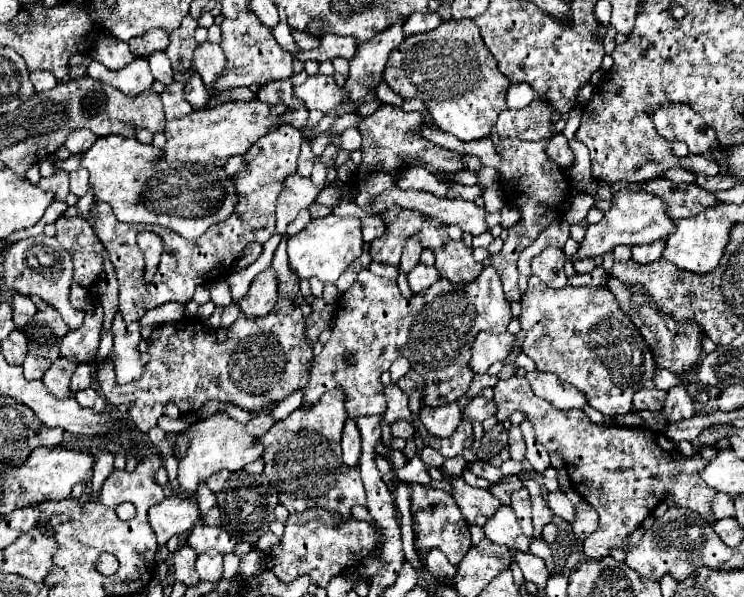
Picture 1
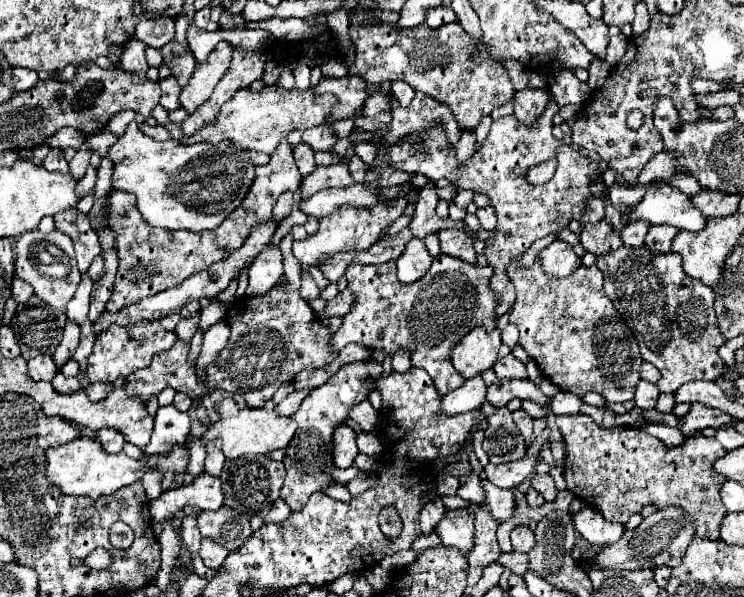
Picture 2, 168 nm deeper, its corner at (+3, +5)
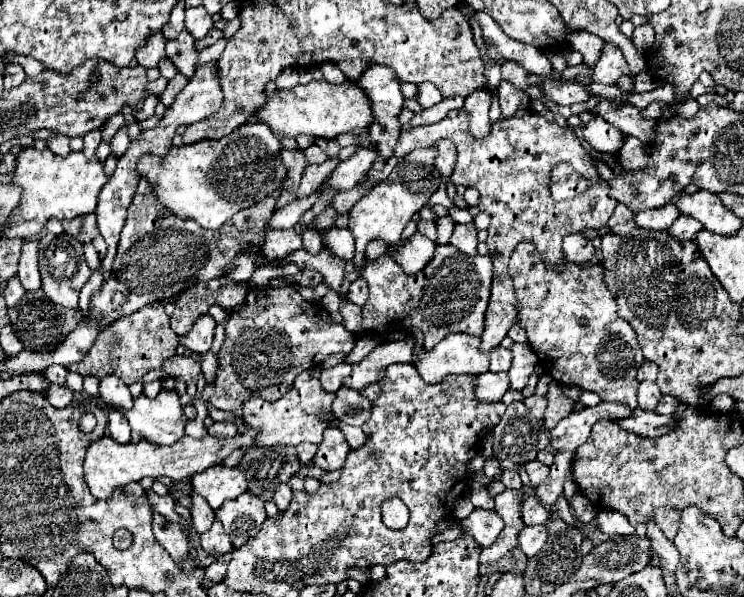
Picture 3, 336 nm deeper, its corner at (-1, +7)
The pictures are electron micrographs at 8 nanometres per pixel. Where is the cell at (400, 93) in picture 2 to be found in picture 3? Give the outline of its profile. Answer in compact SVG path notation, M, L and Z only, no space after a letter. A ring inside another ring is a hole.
M424 82L418 86L418 94L416 94L416 102L422 106L422 108L430 108L434 104L438 104L442 100L442 94L438 92L438 88L430 82Z

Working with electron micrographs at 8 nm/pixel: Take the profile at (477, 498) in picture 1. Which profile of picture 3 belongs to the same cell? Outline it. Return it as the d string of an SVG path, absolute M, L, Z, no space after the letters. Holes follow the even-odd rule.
M526 494L524 500L522 500L522 520L524 524L544 524L546 520L550 518L548 510L532 496L532 494Z

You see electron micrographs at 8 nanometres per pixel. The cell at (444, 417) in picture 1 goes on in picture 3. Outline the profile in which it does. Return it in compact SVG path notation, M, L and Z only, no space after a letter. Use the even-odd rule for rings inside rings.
M484 372L474 376L474 398L478 402L498 402L508 390L508 374Z

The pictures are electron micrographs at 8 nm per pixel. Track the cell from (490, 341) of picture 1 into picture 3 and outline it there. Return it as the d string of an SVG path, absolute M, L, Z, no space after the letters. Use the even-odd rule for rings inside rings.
M450 334L432 352L418 356L416 368L420 376L434 384L442 382L450 374L482 374L488 372L490 352L480 350L480 338L468 334Z

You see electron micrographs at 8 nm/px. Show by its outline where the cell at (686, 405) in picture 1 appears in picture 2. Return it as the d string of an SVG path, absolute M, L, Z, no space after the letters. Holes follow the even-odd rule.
M622 246L596 256L596 266L604 274L606 296L638 338L642 358L660 370L662 378L656 384L660 392L676 392L684 382L696 378L722 376L724 362L718 356L718 348L726 340L718 330L714 292L682 270L678 254L654 254L646 246Z

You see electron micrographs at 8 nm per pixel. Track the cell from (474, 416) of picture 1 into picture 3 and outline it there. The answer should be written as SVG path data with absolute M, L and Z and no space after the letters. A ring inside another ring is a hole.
M514 344L512 346L512 368L508 372L510 376L510 390L522 390L534 372L534 364L538 362L538 356L534 356L534 350L528 344Z

